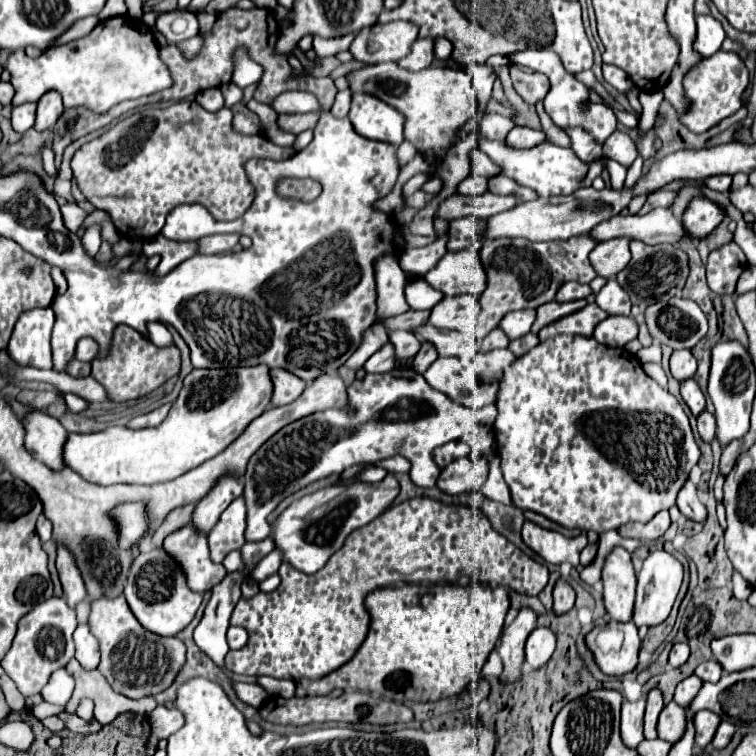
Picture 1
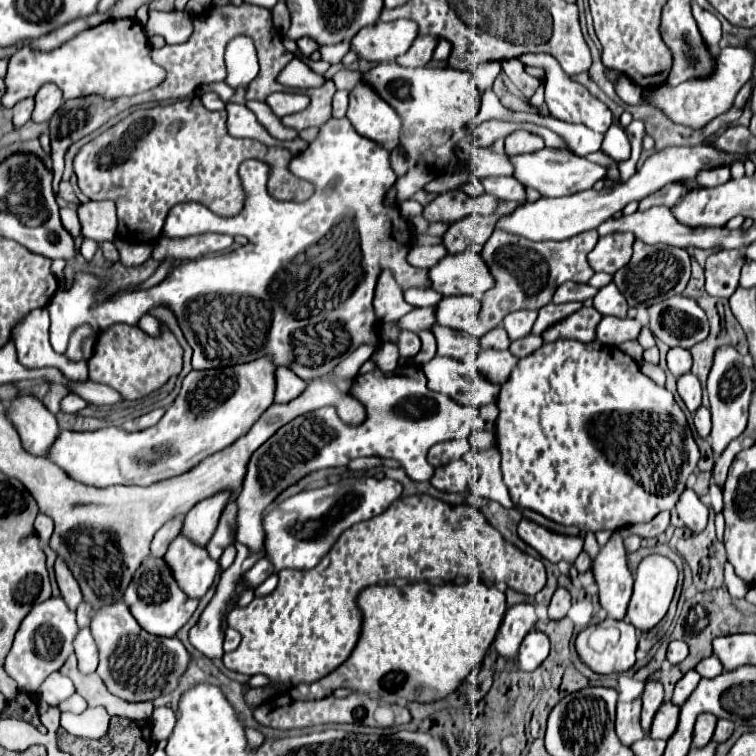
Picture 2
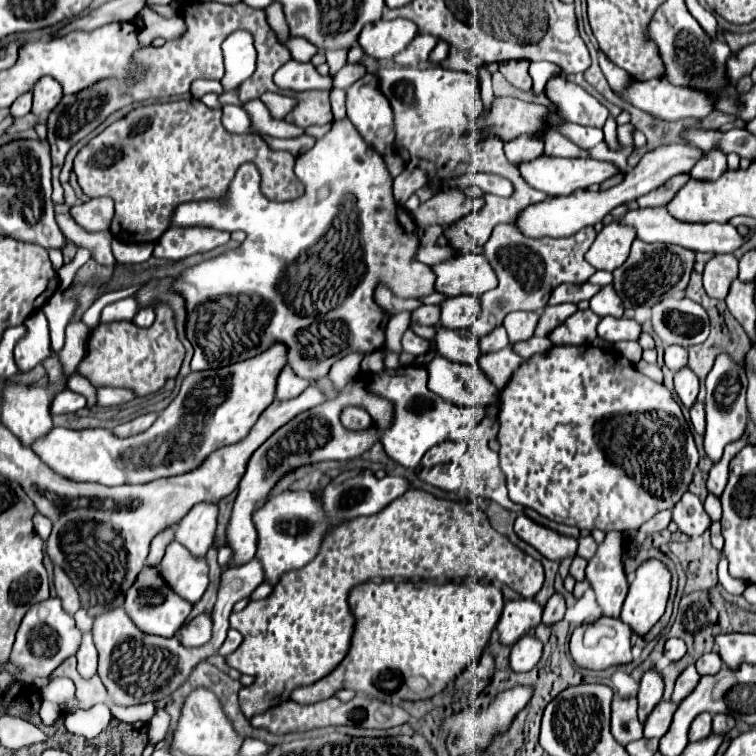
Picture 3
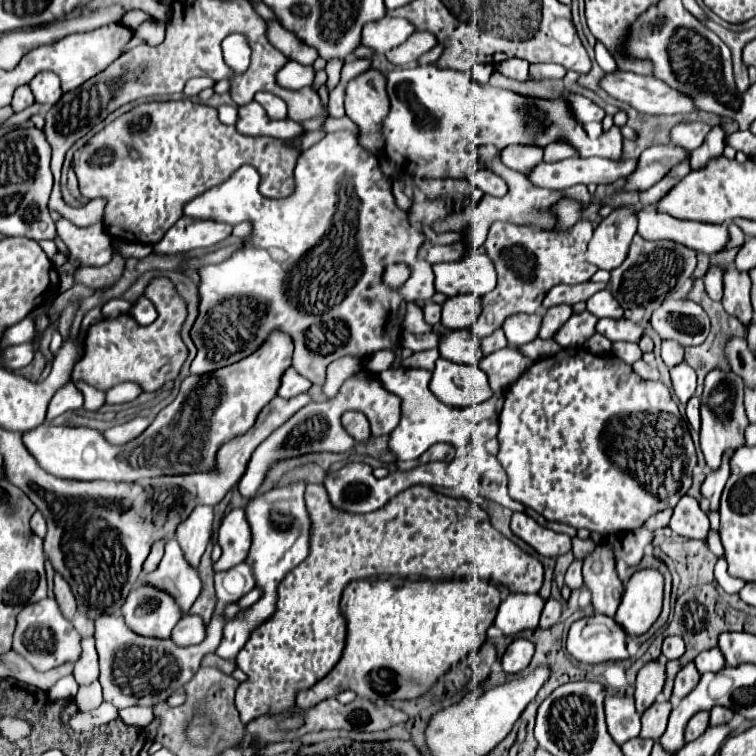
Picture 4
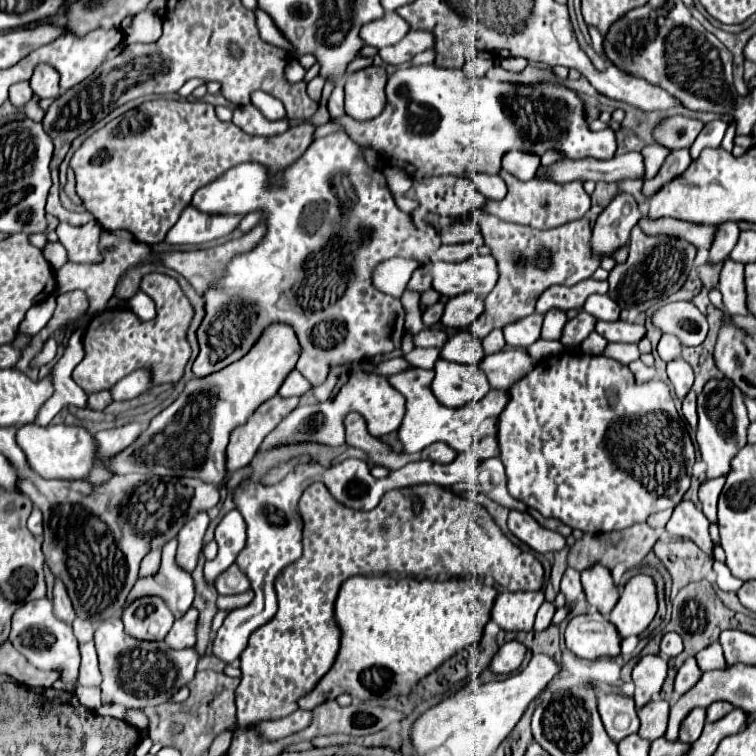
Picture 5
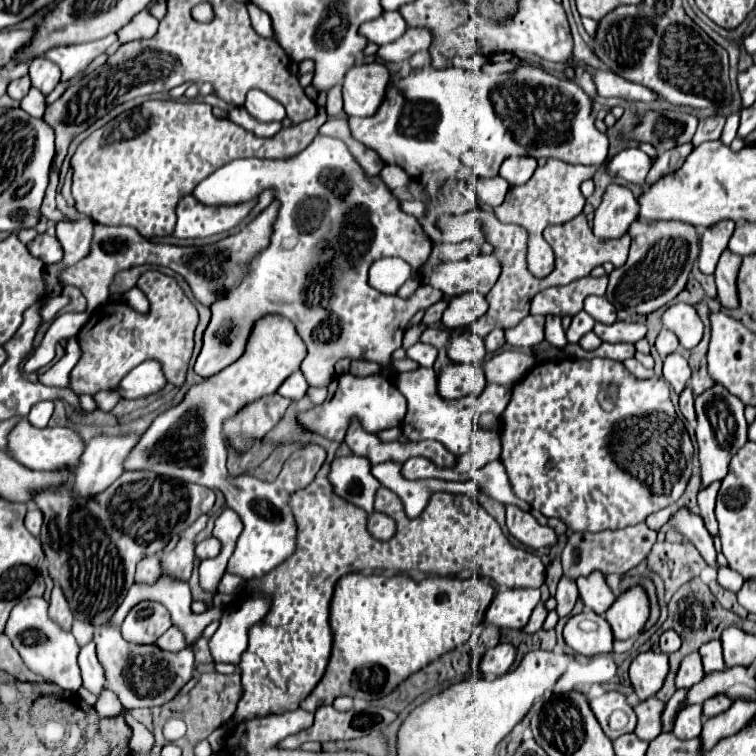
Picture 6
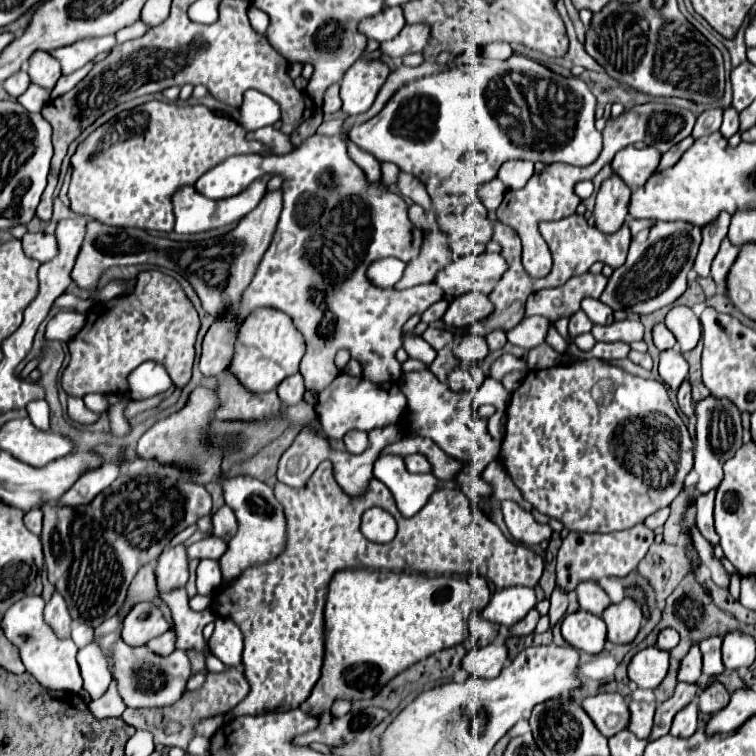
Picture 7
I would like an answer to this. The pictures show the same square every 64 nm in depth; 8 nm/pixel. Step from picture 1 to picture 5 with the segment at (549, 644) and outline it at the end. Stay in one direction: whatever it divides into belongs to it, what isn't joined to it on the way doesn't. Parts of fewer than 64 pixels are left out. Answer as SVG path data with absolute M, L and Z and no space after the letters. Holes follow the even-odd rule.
M516 640L506 642L506 644L500 646L498 652L492 656L492 662L490 662L488 668L490 668L494 674L510 674L510 672L514 672L514 670L520 666L524 654L526 654L526 648L524 648L520 642L516 642Z

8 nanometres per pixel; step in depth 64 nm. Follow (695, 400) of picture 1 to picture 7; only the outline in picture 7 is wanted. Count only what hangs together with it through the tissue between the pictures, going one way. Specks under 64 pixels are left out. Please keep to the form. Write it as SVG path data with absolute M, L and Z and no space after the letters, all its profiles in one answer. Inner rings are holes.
M668 348L660 352L658 374L670 390L676 390L682 384L682 380L688 376L688 362L684 360L682 352L676 348Z

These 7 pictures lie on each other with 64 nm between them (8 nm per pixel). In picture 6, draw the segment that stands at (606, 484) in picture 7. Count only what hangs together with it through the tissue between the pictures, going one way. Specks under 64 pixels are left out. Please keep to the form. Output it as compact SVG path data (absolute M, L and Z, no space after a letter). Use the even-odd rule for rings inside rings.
M592 358L592 360L562 360L538 364L512 390L512 400L502 414L504 428L500 430L502 454L508 478L518 498L526 500L544 516L562 520L574 532L618 530L644 522L652 512L674 504L692 474L694 446L670 402L670 386L666 380L650 378L636 380L622 362ZM602 384L614 388L612 406L604 408L598 402ZM656 464L656 488L652 466Z

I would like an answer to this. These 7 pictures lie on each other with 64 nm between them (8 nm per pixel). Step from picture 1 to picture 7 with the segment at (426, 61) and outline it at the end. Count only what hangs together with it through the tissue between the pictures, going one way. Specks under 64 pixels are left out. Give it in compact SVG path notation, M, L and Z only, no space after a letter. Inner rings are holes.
M406 24L396 38L382 42L380 50L386 56L402 58L412 52L422 52L424 46L428 44L428 36L430 36L430 32L428 32L426 24Z

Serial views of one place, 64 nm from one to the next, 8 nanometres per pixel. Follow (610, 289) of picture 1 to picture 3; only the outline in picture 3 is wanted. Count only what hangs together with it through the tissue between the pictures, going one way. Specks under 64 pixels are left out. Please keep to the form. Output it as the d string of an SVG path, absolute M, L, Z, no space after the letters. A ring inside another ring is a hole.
M604 286L596 296L590 298L590 310L594 314L598 314L600 318L604 316L622 316L624 314L624 306L620 304L620 298L616 296L612 286Z

